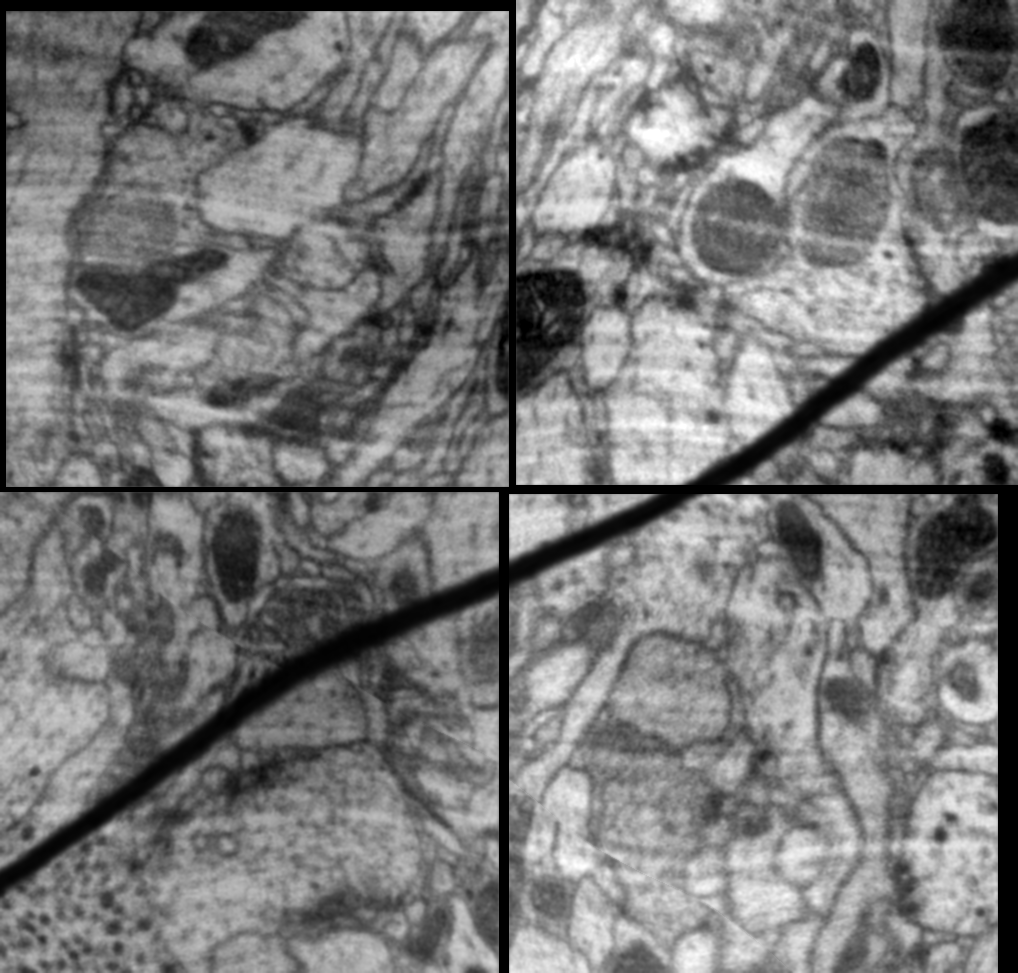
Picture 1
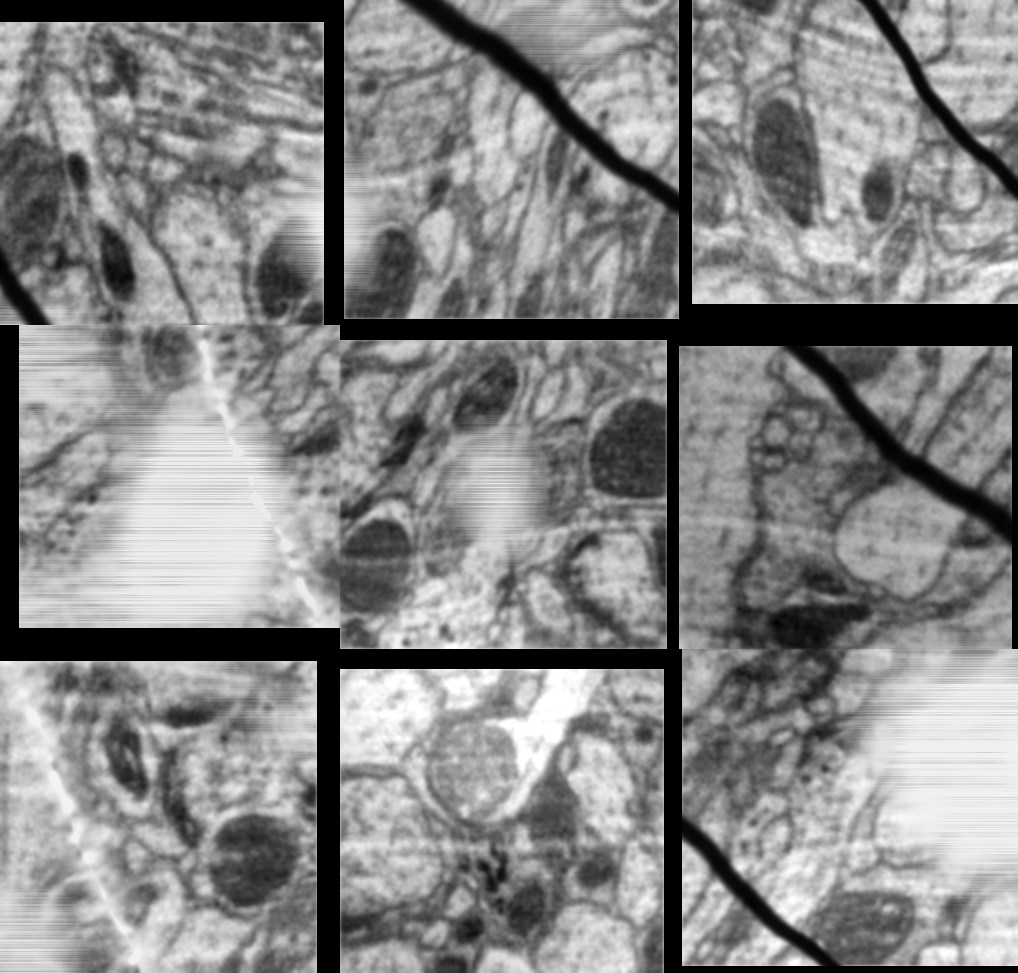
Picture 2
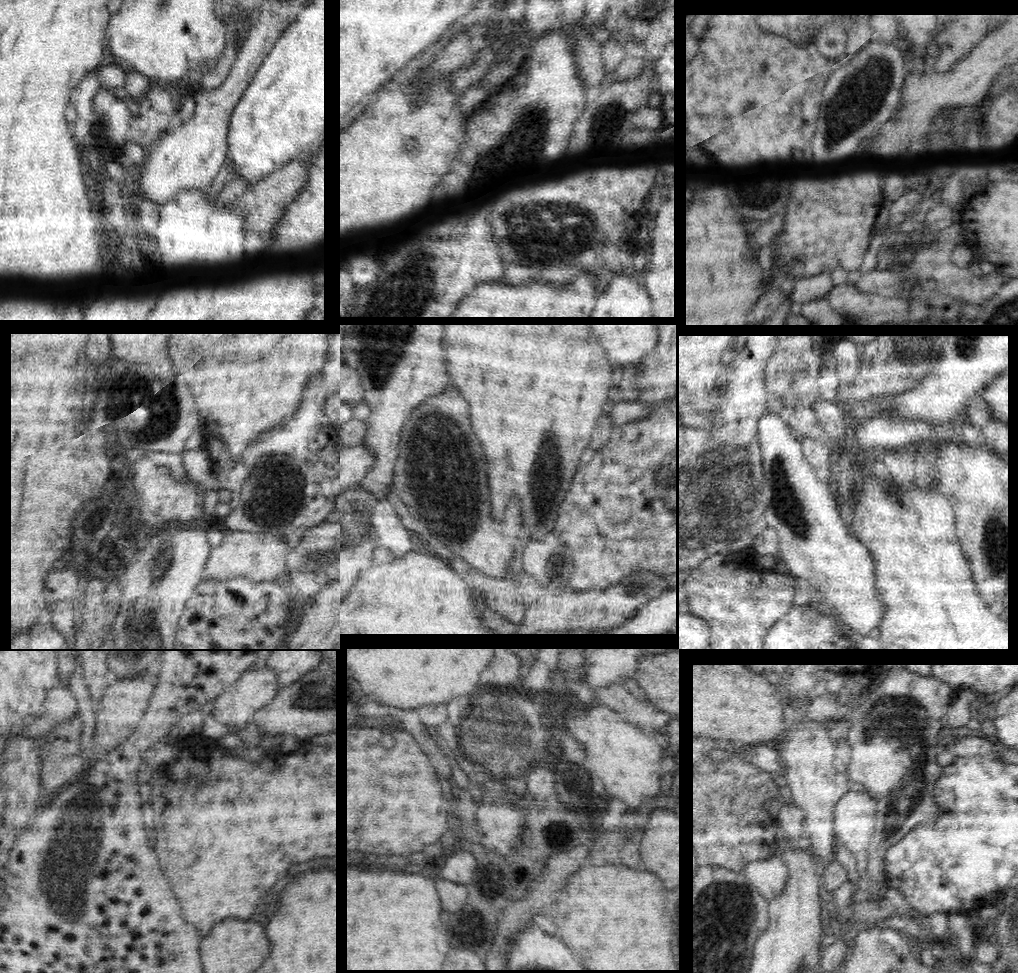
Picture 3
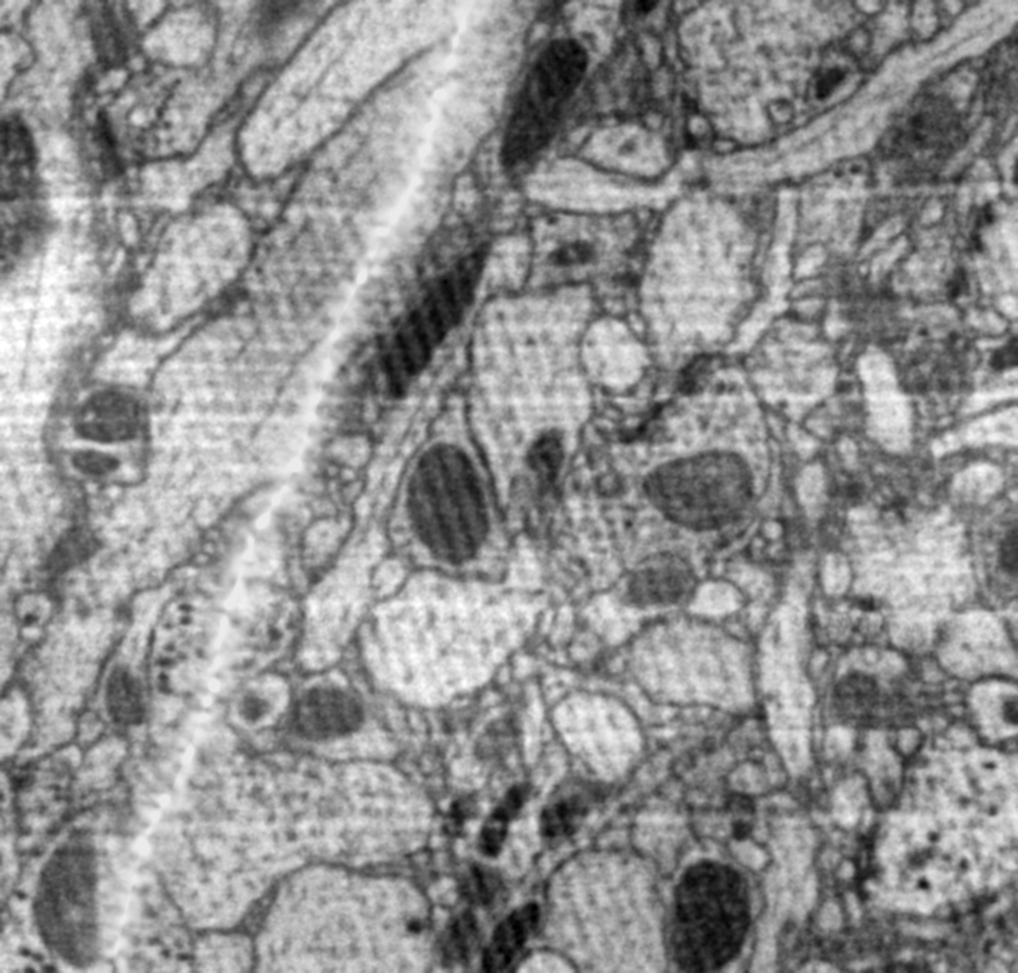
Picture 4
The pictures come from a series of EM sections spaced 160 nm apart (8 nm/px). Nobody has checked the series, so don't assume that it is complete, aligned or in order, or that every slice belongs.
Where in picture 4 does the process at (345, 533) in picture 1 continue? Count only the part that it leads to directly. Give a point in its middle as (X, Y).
(325, 535)

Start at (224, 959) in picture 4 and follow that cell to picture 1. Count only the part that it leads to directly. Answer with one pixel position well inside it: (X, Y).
(243, 965)

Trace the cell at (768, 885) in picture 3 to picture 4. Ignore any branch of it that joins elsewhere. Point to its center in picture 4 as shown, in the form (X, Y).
(755, 856)

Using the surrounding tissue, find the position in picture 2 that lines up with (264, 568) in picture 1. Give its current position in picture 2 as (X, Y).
(287, 875)

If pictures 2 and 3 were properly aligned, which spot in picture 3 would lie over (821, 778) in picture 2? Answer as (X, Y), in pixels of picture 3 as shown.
(480, 172)

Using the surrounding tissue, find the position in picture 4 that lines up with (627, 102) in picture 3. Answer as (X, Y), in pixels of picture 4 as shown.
(641, 75)

